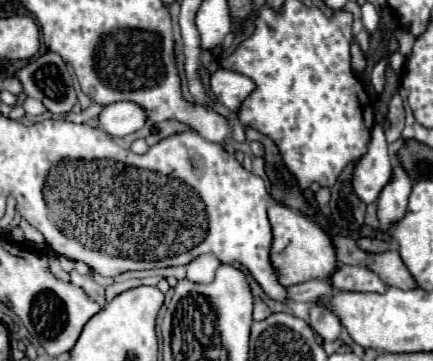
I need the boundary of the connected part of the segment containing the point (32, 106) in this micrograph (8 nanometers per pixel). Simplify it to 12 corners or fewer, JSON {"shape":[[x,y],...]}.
{"shape":[[24,98],[22,108],[32,116],[46,112],[44,104]]}

